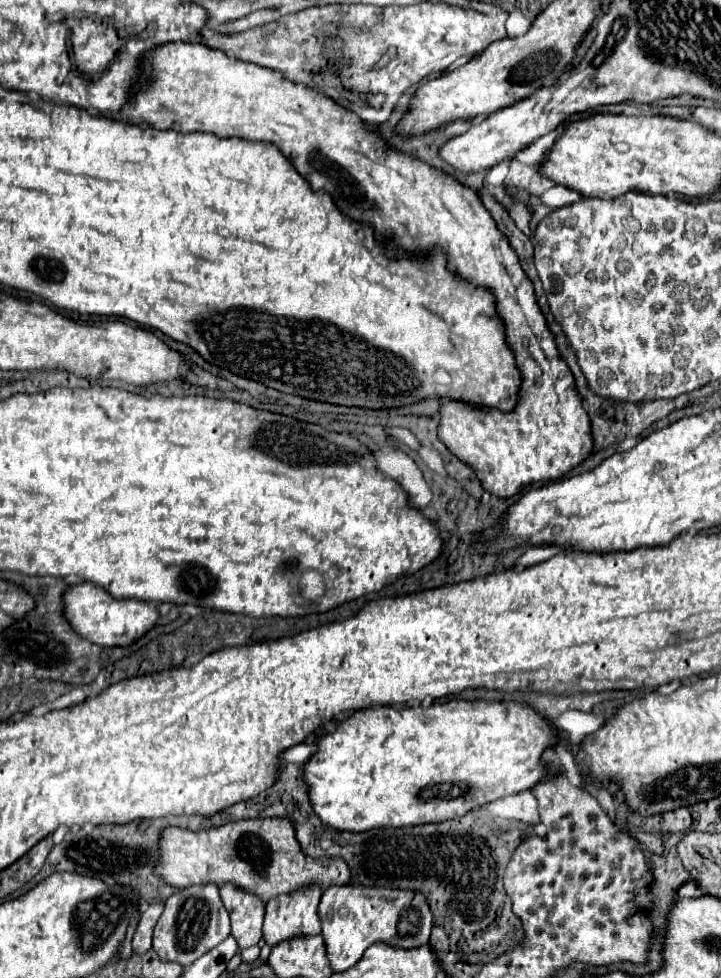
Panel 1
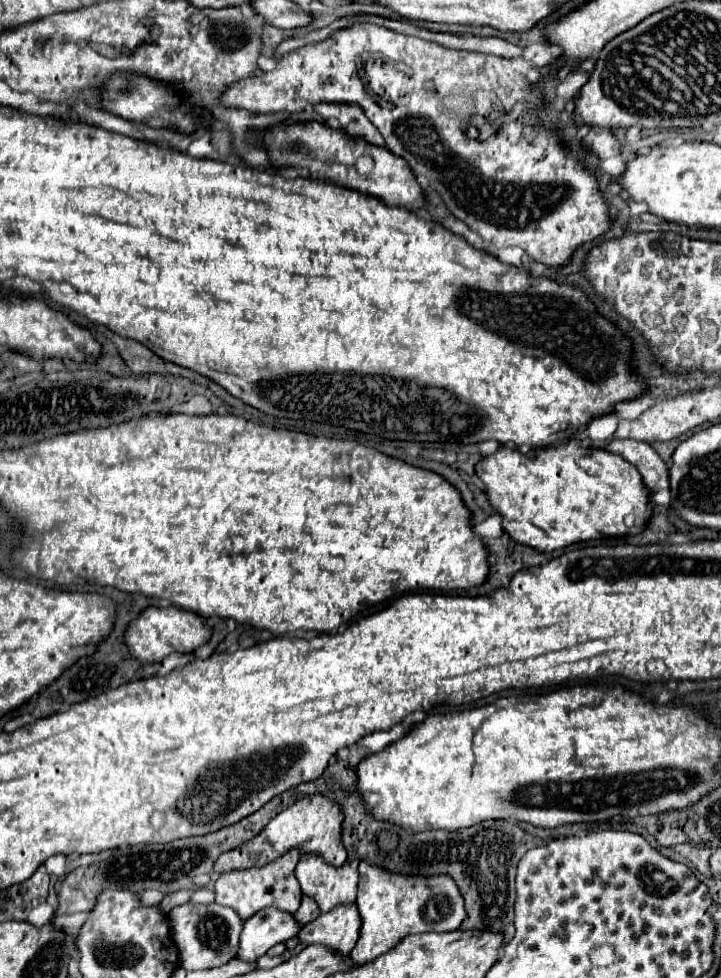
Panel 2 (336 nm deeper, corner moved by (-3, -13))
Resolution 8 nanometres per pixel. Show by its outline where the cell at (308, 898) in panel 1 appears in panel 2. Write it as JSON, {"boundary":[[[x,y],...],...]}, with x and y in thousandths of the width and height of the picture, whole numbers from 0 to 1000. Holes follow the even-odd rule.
{"boundary":[[[420,873],[417,877],[420,879],[409,888],[409,896],[417,904],[417,912],[437,918],[445,933],[454,933],[467,924],[492,922],[498,879],[484,879],[465,888],[442,873]]]}

